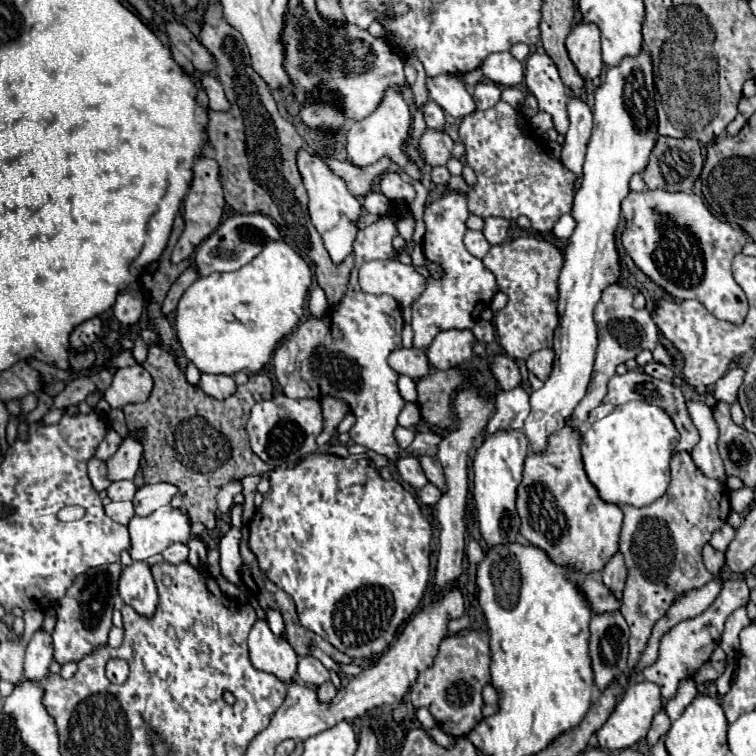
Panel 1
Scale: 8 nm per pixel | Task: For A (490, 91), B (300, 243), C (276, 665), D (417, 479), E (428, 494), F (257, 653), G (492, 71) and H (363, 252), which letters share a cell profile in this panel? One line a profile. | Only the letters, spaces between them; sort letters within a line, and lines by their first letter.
A
B
C F
D
E
G
H

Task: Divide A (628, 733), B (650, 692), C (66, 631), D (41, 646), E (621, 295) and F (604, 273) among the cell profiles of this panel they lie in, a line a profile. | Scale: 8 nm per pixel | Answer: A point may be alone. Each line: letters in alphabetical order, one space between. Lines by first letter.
A B
C
D
E
F

